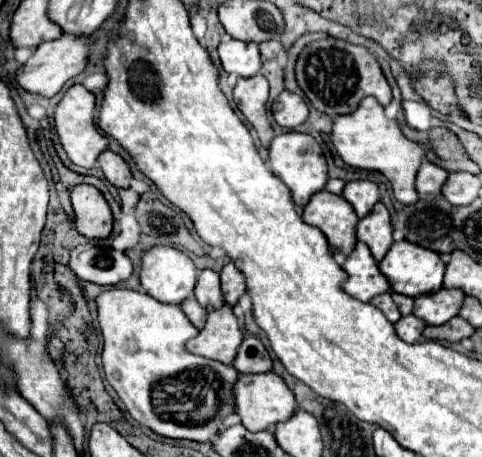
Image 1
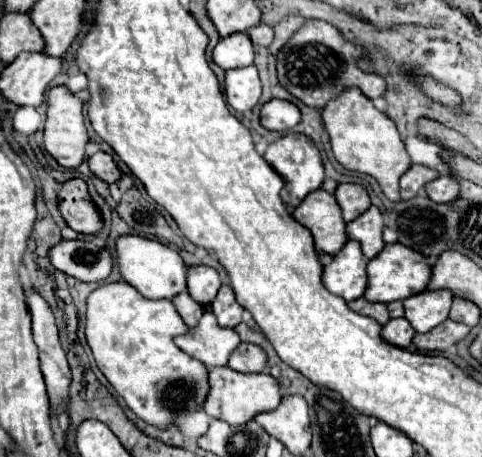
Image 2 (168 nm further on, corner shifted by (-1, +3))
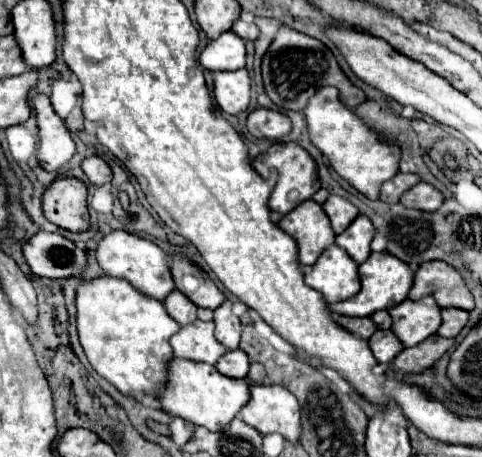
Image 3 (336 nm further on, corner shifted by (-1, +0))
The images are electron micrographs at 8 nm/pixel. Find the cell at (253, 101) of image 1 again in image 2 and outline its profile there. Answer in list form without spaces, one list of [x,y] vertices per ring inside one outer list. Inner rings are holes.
[[[254,65],[244,67],[244,69],[232,69],[226,71],[226,81],[224,81],[224,95],[238,113],[252,111],[262,95],[262,83],[258,77],[258,71]]]

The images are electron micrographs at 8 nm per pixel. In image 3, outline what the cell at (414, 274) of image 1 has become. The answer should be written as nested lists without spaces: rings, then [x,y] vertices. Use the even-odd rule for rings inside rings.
[[[372,252],[368,256],[368,260],[358,266],[358,274],[360,274],[360,282],[362,282],[360,292],[344,302],[328,306],[330,314],[364,318],[364,316],[372,316],[372,312],[376,312],[376,310],[388,310],[408,298],[408,292],[412,288],[412,276],[414,276],[414,272],[408,268],[408,264],[404,264],[402,260],[396,260],[396,256],[388,256],[388,252]]]

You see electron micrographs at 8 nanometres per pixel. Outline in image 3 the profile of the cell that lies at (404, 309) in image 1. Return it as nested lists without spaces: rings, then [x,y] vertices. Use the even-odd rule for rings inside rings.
[[[386,310],[374,312],[374,314],[372,314],[372,322],[376,324],[378,330],[388,330],[388,328],[392,326],[392,318],[388,318],[388,312],[386,312]]]

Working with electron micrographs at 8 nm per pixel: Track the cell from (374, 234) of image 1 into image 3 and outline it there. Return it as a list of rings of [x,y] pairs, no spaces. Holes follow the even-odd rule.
[[[358,214],[356,220],[342,234],[336,236],[336,244],[344,248],[356,264],[362,264],[370,254],[370,242],[374,238],[374,232],[376,230],[372,222],[364,214]]]

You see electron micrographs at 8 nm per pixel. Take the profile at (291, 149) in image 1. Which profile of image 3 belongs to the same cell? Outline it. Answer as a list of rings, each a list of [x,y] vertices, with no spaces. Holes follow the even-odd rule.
[[[278,142],[278,144],[272,144],[264,154],[260,154],[260,156],[256,156],[252,160],[252,168],[262,178],[274,178],[276,180],[276,186],[274,186],[274,190],[270,194],[270,200],[268,200],[268,208],[272,212],[288,214],[292,208],[296,208],[304,200],[308,200],[320,188],[318,168],[316,168],[314,160],[296,142]]]

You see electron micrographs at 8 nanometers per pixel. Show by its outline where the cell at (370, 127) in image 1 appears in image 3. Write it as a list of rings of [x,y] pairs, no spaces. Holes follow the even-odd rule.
[[[332,86],[318,88],[302,112],[306,116],[310,142],[328,158],[330,166],[360,194],[370,200],[378,200],[380,184],[398,172],[400,148],[380,142],[378,136],[370,128],[366,128],[366,124],[350,108],[344,108],[344,104],[340,104],[338,92]]]

